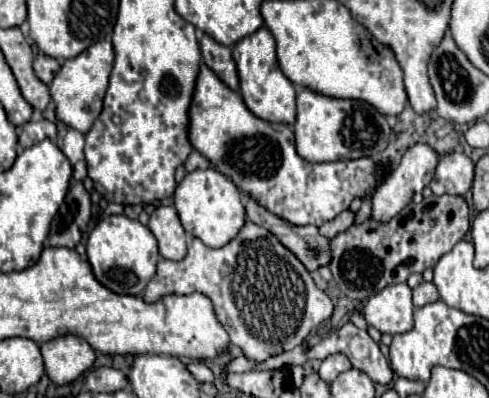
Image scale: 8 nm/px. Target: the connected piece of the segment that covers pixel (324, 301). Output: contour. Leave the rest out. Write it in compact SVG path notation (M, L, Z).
M246 220L238 236L222 248L210 248L202 240L188 236L186 258L180 262L160 260L158 272L144 288L142 298L146 302L156 302L164 294L192 294L192 292L202 292L214 302L214 312L222 322L222 326L228 330L232 344L242 348L244 354L254 360L266 360L268 356L300 346L314 326L332 316L332 300L314 284L304 264L286 246L282 246L272 232L250 220Z

